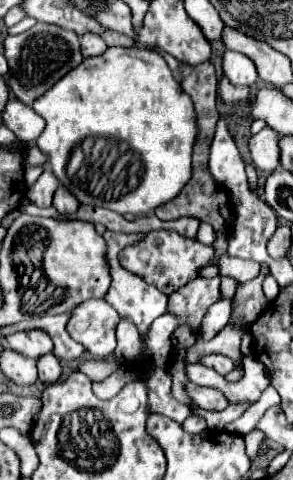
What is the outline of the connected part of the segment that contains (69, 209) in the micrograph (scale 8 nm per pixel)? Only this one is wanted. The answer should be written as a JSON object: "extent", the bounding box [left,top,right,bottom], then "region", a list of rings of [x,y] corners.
{"extent":[54,186,80,214],"region":[[[60,186],[60,188],[56,190],[54,208],[56,208],[60,214],[74,214],[74,212],[78,210],[78,206],[80,206],[80,202],[78,202],[64,186]]]}

